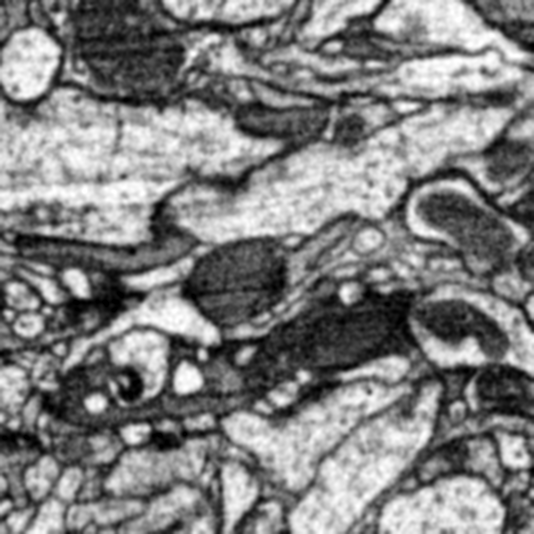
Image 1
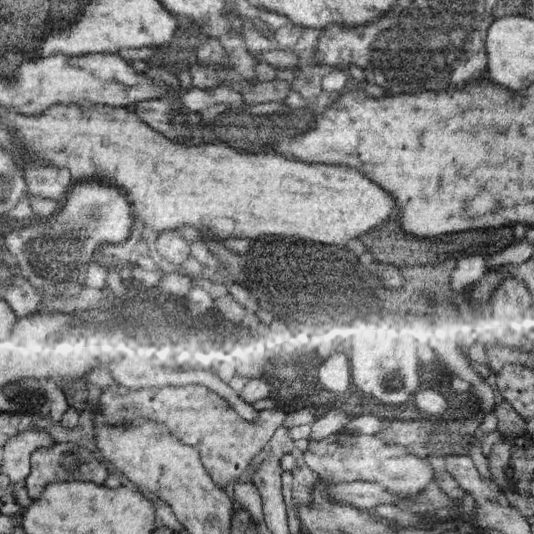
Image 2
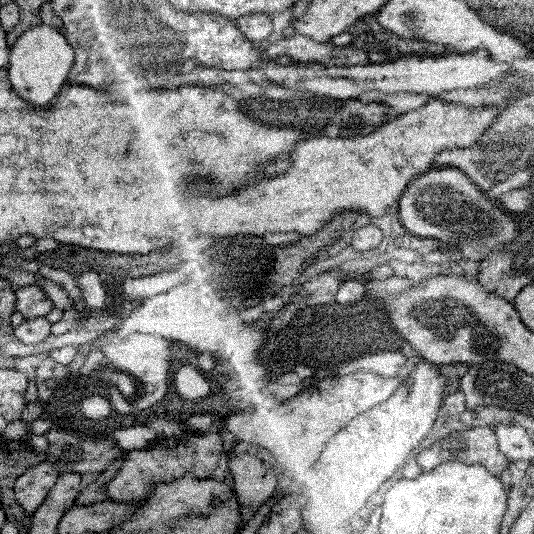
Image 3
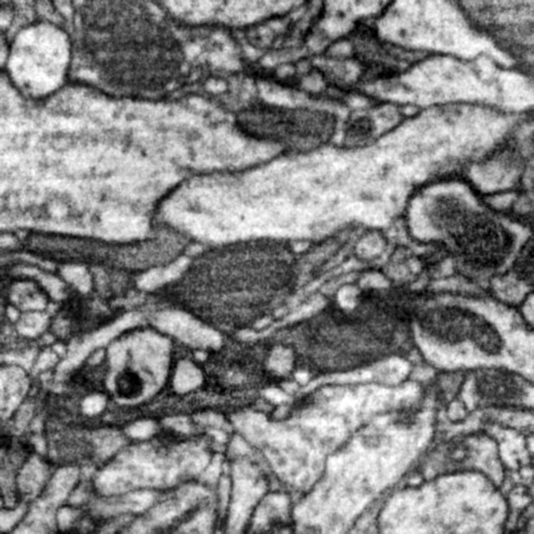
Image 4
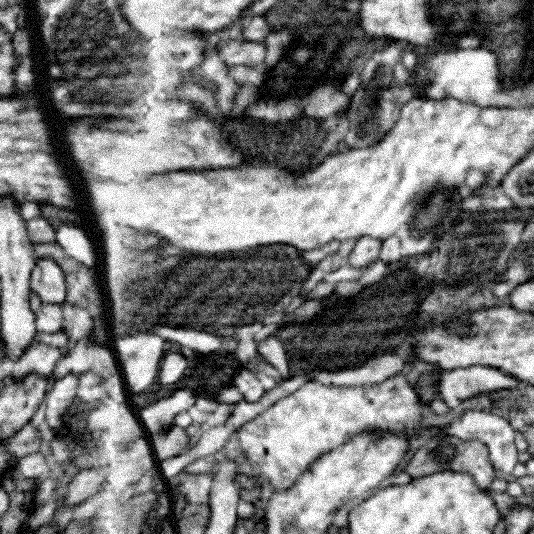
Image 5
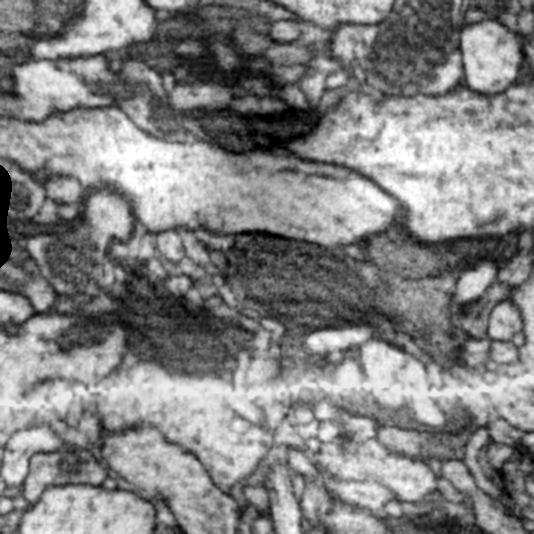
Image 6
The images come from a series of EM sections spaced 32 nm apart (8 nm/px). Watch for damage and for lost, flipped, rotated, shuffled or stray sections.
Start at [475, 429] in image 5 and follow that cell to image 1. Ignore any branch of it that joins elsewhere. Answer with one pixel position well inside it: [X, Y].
[514, 450]

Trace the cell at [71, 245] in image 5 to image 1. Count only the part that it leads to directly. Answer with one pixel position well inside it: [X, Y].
[76, 279]

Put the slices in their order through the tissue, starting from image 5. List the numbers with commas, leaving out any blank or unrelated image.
5, 6, 2, 4, 1, 3

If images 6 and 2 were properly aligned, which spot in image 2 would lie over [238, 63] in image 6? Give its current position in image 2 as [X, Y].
[251, 69]

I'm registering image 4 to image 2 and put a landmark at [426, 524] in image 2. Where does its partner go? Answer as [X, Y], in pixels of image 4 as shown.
[97, 533]

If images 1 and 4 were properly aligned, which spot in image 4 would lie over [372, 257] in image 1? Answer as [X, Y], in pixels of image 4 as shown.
[374, 263]

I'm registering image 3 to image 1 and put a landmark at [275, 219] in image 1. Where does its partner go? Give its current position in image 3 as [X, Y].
[276, 214]

